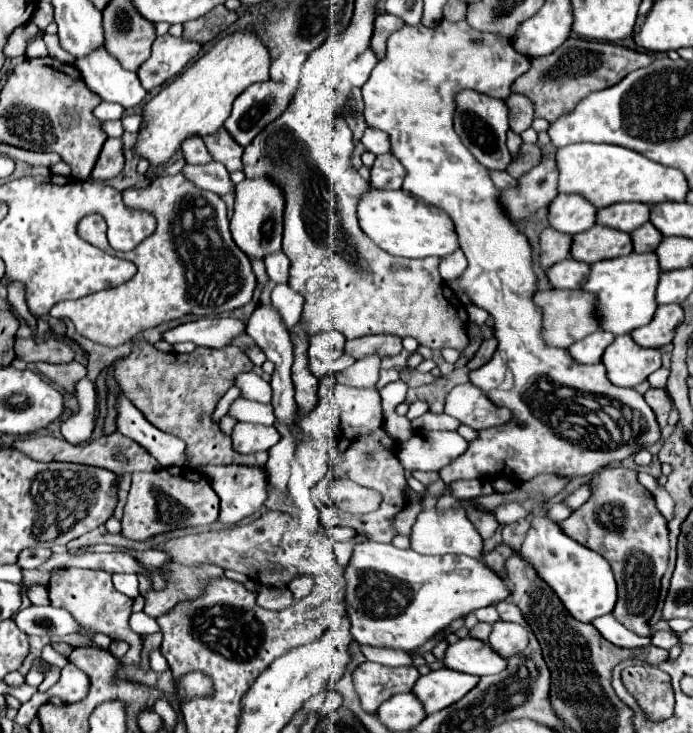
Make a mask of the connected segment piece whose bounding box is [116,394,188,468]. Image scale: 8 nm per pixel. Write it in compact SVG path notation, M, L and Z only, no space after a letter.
M118 394L116 398L116 412L118 432L138 442L148 454L152 454L160 462L160 466L188 466L186 444L176 436L154 428L124 394Z

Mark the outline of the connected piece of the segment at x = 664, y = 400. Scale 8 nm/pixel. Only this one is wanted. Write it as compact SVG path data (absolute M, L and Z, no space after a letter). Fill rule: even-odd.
M650 388L646 394L644 394L646 402L650 404L650 408L654 410L656 418L658 418L658 424L664 428L666 426L666 420L668 420L668 414L672 412L672 402L670 402L670 396L668 392L662 388Z

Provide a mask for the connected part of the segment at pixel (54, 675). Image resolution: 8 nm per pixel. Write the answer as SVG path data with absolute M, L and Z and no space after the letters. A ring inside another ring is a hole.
M50 666L50 670L46 672L46 678L44 678L44 682L38 686L38 690L40 690L40 692L46 692L48 688L52 688L52 686L58 682L58 678L60 678L60 670L58 670L56 666Z

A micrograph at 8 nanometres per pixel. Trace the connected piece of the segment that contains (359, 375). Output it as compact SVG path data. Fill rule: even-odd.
M370 356L370 360L358 360L348 370L336 374L336 380L340 384L352 388L372 388L376 386L378 378L380 378L380 360L376 356Z

